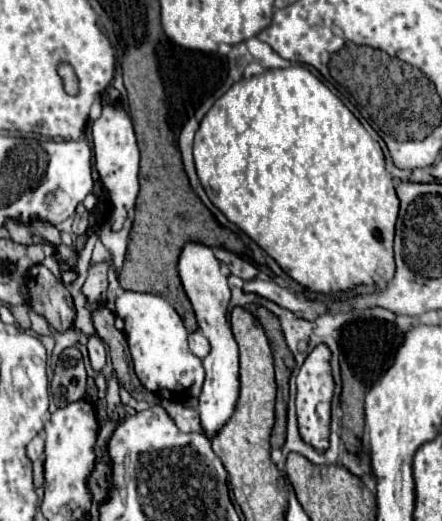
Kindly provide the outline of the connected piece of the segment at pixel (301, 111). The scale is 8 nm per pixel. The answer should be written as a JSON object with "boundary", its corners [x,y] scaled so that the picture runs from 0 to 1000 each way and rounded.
{"boundary":[[[654,127],[640,134],[609,134],[600,146],[577,146],[568,154],[545,154],[527,161],[464,219],[455,242],[441,257],[437,280],[446,338],[473,384],[514,415],[518,426],[541,434],[559,453],[568,453],[631,511],[654,534],[717,564],[767,564],[799,557],[817,545],[880,545],[894,530],[894,495],[889,495],[889,453],[894,426],[903,411],[903,380],[894,372],[889,338],[871,326],[871,303],[862,280],[835,261],[821,238],[790,215],[790,207],[690,127]]]}

